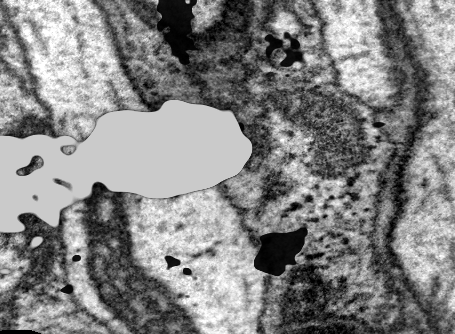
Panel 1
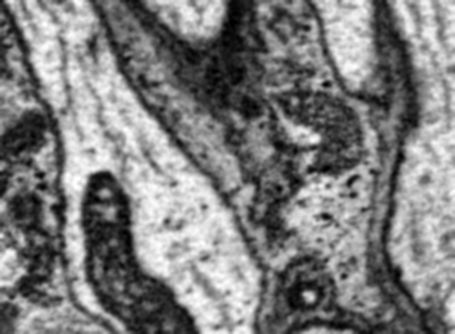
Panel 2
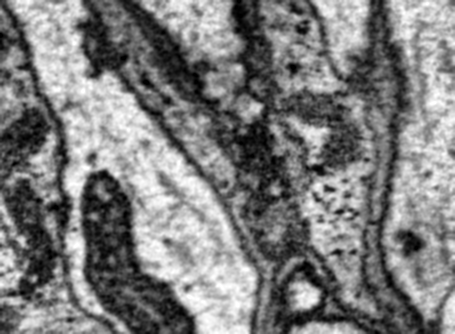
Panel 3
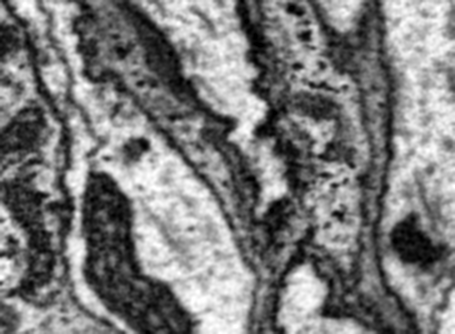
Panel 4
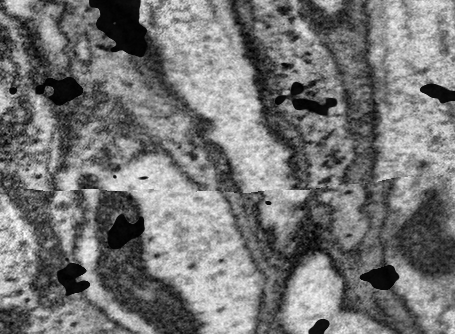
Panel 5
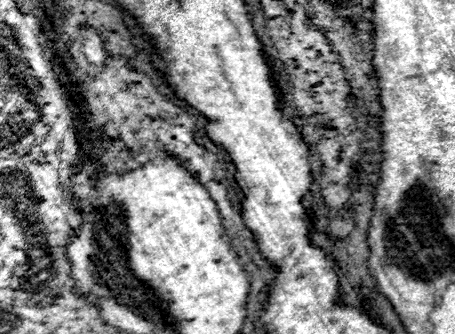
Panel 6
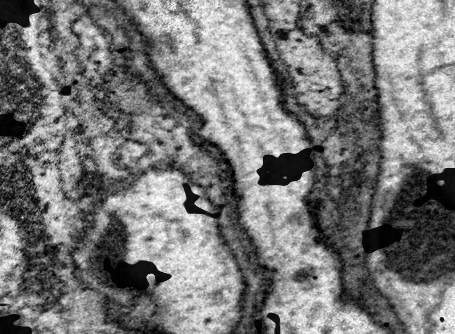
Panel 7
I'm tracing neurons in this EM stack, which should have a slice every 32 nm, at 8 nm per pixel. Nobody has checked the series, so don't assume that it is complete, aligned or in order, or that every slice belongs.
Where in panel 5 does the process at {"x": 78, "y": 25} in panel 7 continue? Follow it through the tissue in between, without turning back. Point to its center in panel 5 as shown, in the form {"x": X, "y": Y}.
{"x": 82, "y": 47}

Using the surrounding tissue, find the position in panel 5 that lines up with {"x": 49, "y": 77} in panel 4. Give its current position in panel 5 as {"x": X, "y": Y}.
{"x": 39, "y": 77}

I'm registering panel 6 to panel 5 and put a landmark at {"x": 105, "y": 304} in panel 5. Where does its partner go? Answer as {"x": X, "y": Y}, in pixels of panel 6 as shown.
{"x": 95, "y": 304}

